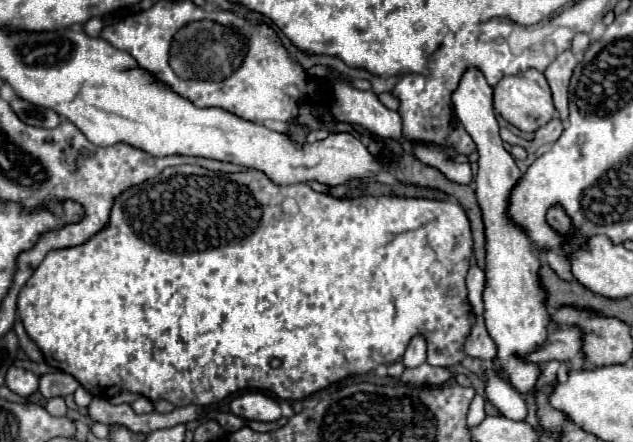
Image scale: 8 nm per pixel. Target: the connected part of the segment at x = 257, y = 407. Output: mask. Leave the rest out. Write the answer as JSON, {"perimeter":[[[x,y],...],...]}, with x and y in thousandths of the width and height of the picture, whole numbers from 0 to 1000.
{"perimeter":[[[390,887],[365,905],[365,932],[390,950],[412,955],[434,955],[444,946],[441,910],[412,887]]]}

